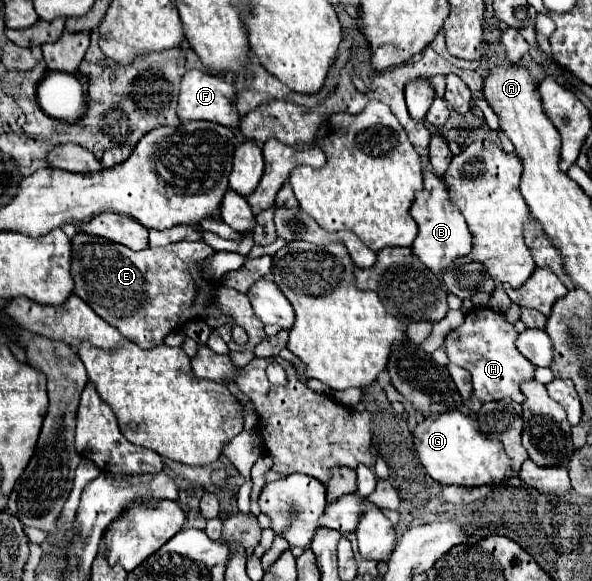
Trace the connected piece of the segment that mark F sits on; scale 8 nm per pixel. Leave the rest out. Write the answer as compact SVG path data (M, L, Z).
M192 69L184 75L182 85L180 85L178 117L182 121L204 119L204 121L212 121L212 123L218 123L218 125L224 125L224 127L236 127L238 121L240 121L240 115L238 115L238 111L234 111L234 99L236 99L234 85L226 83L218 75Z

